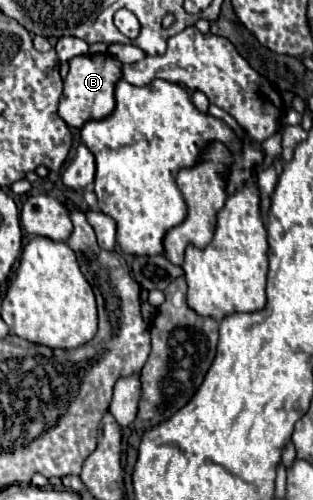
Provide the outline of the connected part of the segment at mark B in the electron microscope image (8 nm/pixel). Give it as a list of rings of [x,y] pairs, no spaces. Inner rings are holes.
[[[84,54],[72,58],[58,106],[60,118],[74,128],[82,128],[88,120],[106,118],[114,110],[114,84],[120,78],[120,62],[110,54]]]

